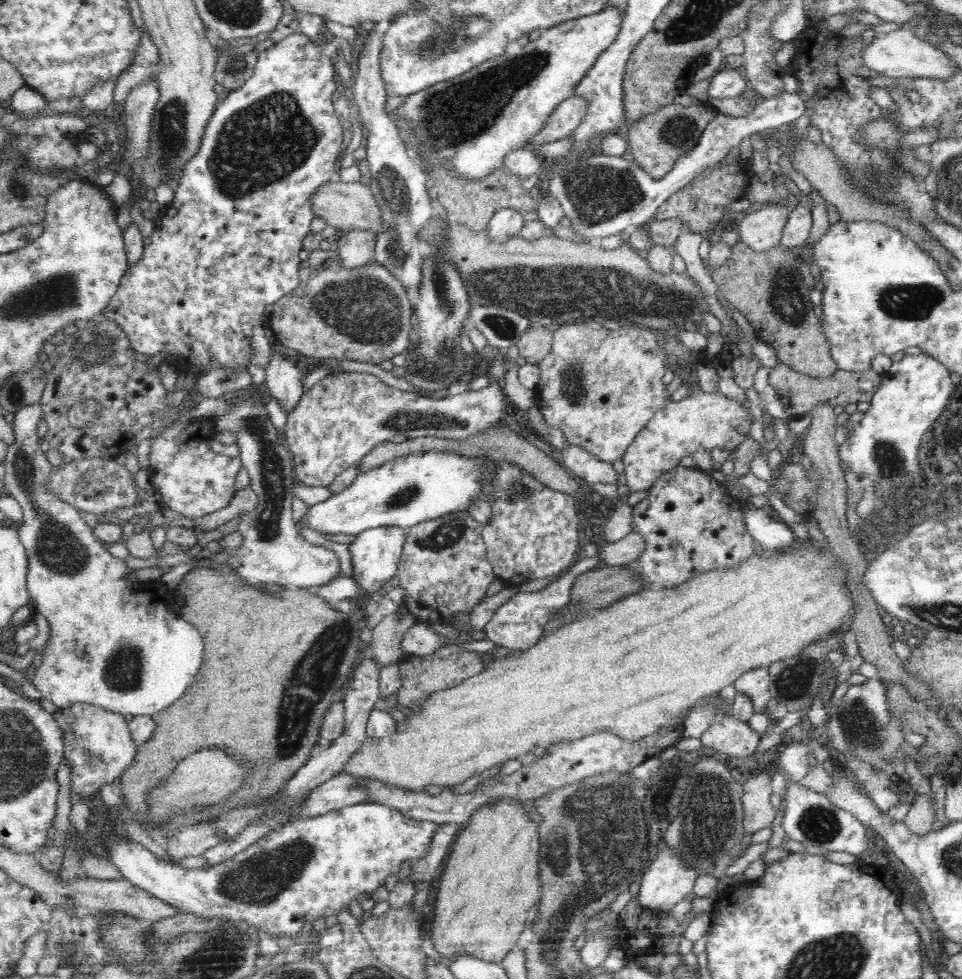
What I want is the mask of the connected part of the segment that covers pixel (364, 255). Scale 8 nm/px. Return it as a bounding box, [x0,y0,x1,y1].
[333,228,376,268]

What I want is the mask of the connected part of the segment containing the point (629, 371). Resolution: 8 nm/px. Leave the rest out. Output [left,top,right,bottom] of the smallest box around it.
[534,320,671,464]

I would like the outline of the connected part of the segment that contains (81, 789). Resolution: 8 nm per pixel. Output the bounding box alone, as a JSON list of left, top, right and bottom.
[53,703,137,801]

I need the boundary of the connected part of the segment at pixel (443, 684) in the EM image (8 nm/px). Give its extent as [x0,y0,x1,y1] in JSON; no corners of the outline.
[396,645,486,710]

